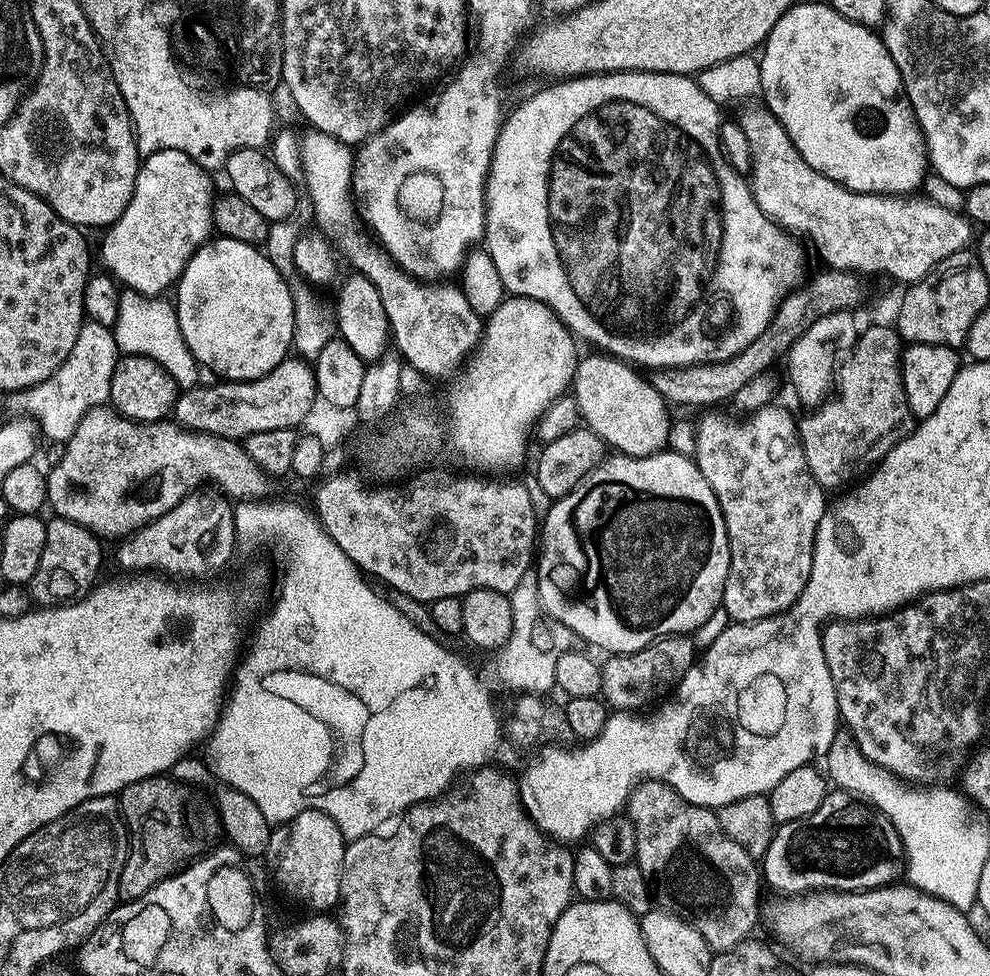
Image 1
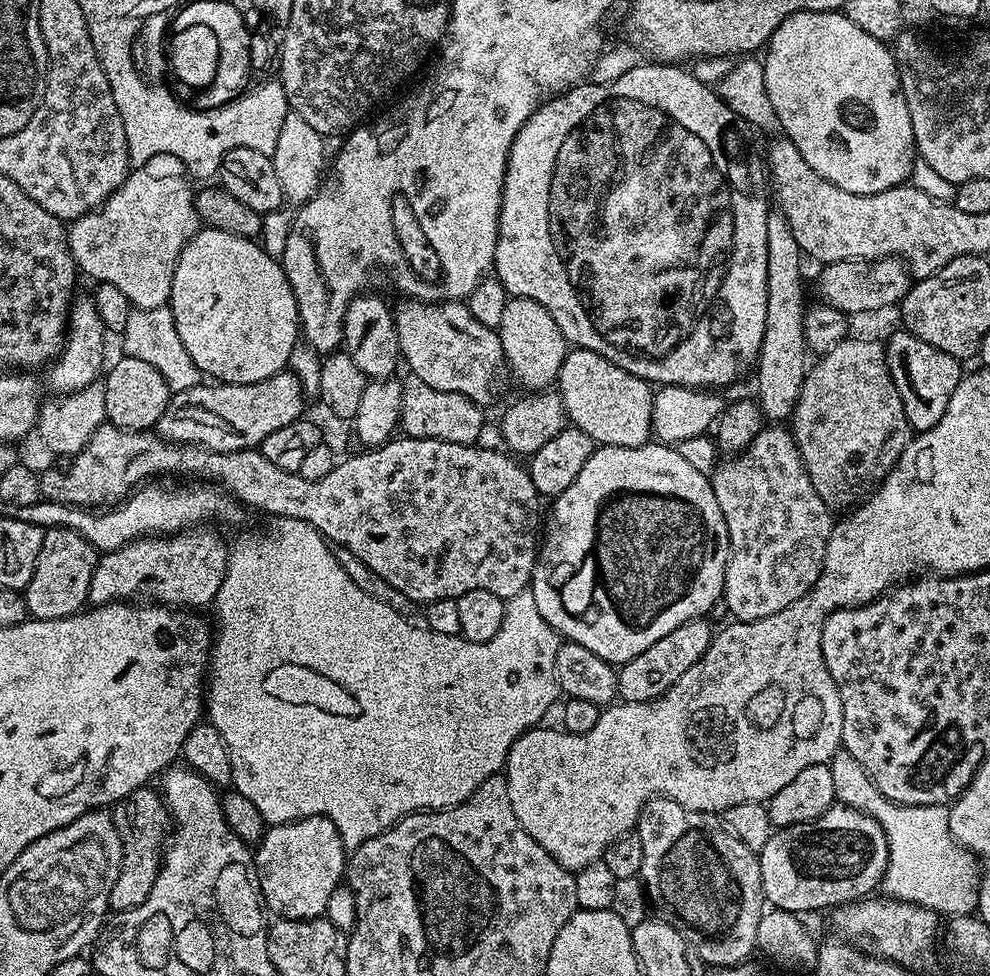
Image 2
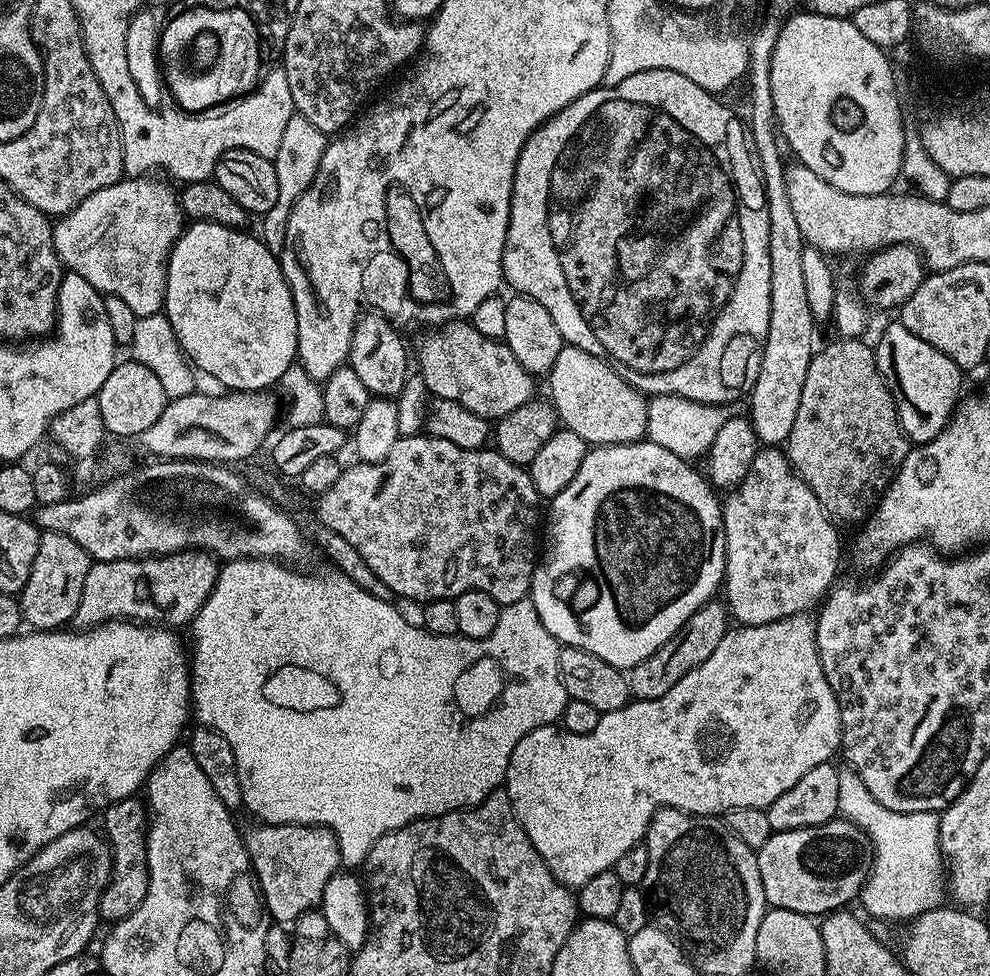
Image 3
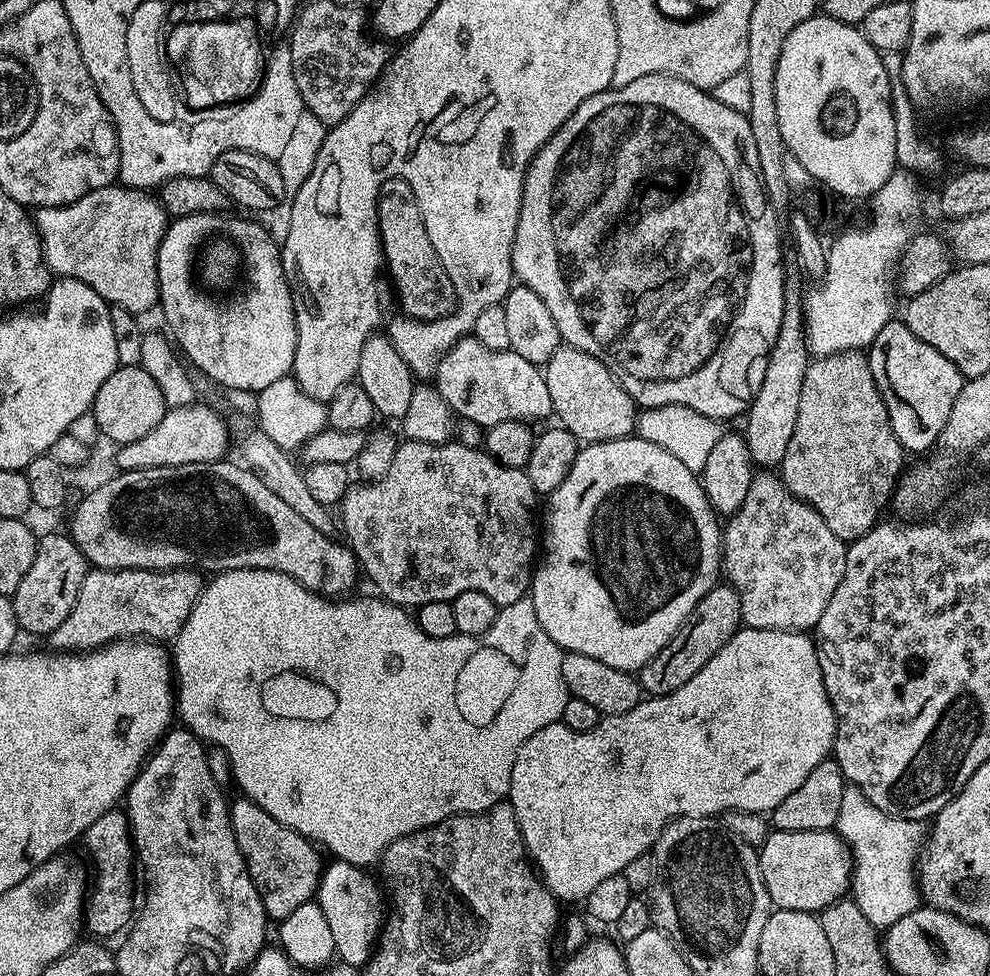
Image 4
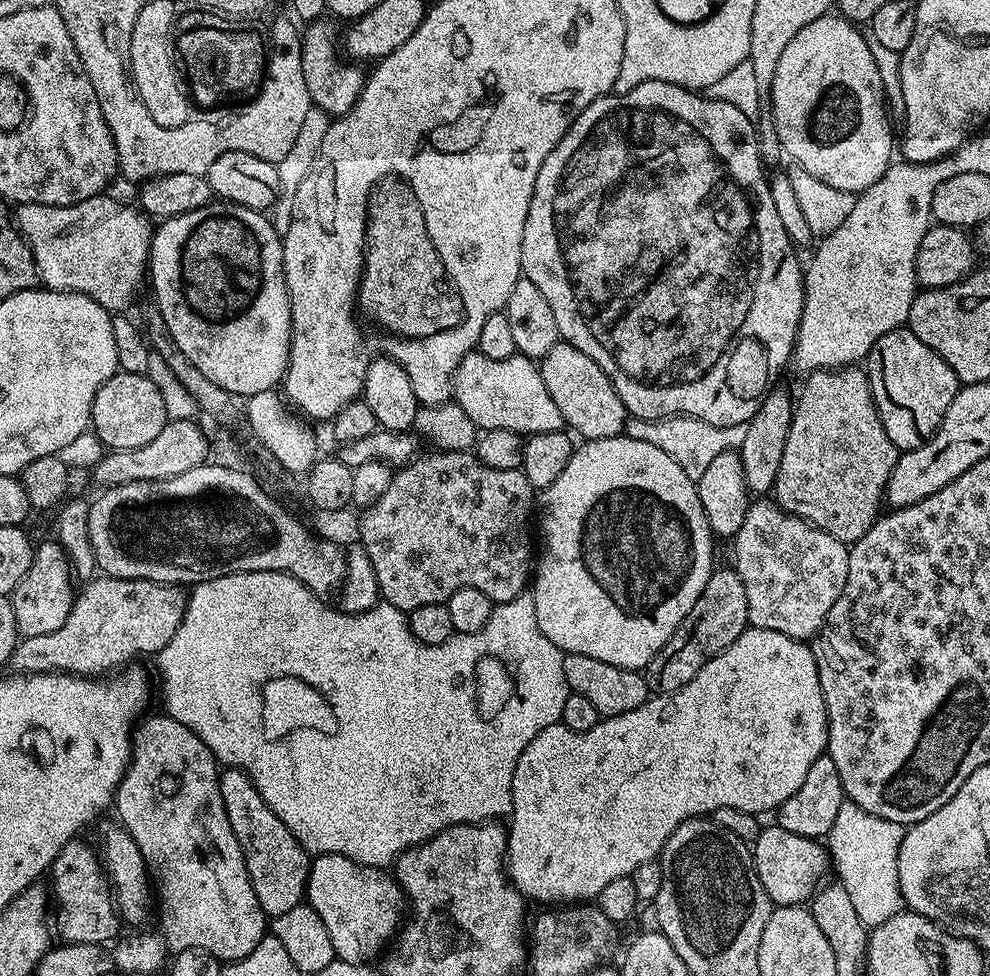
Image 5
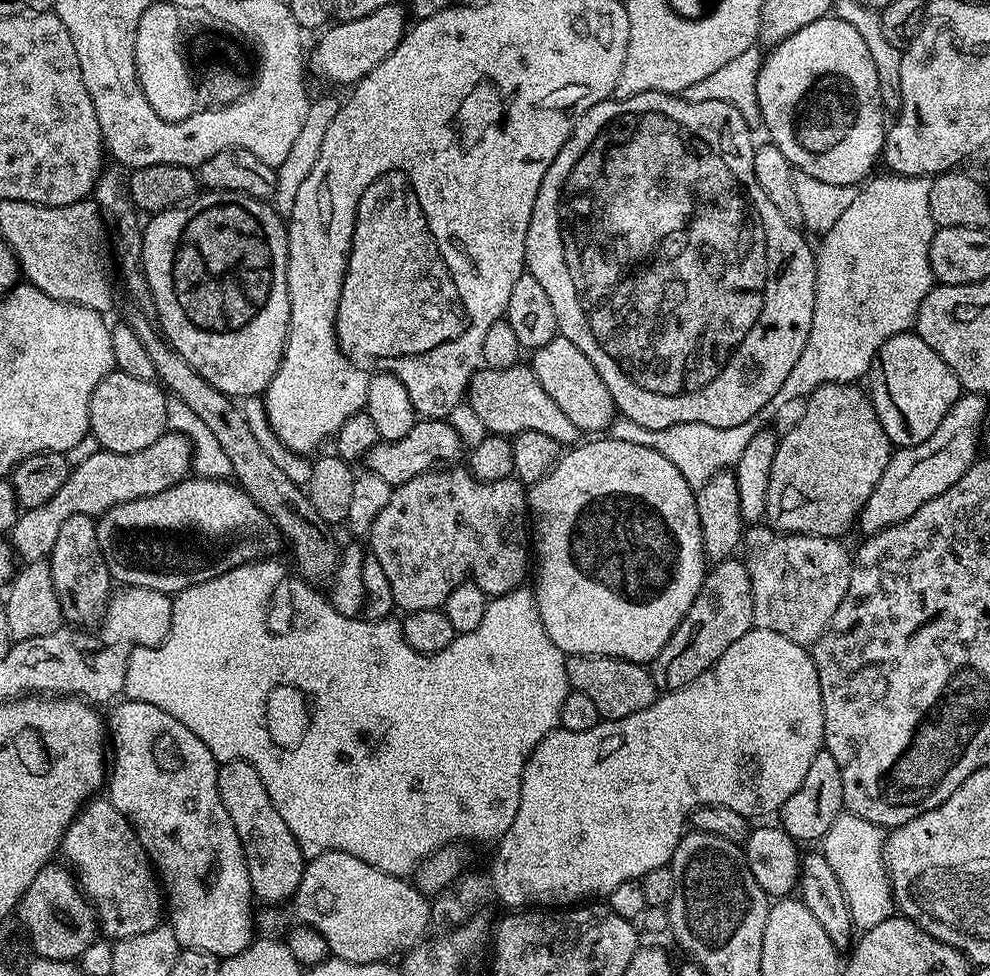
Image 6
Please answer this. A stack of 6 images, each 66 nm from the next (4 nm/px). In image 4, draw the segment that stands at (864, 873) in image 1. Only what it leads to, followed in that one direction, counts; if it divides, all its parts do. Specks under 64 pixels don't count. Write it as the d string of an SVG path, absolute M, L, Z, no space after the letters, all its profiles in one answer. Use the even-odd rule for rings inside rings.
M772 830L769 831L763 844L759 845L758 855L760 857L762 882L770 894L773 905L782 911L802 911L818 914L849 891L852 882L852 852L848 849L844 839L835 831L777 832Z

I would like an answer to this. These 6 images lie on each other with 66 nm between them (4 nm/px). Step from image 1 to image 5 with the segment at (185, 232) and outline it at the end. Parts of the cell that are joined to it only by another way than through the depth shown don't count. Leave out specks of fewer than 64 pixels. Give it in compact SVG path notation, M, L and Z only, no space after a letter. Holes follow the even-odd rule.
M108 195L86 198L68 208L18 204L14 223L32 251L43 287L86 294L109 312L120 314L141 295L140 283L145 283L150 268L154 224L139 207L131 208Z

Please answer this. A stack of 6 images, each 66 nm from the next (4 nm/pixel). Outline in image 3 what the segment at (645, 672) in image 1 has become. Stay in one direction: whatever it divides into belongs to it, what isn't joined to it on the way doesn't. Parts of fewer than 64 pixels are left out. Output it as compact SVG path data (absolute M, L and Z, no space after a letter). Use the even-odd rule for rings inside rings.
M713 598L707 604L703 604L700 609L690 619L680 627L679 630L662 645L657 652L650 654L642 663L636 665L630 672L630 683L632 685L632 696L638 700L653 700L662 698L670 686L674 686L690 670L694 670L722 642L722 638L730 630L730 613L723 603L719 604L719 599Z

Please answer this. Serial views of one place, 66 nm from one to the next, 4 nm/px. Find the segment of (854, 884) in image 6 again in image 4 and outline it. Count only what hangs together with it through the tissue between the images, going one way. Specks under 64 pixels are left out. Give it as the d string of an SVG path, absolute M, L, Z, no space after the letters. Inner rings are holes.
M845 787L842 794L842 806L838 810L838 822L835 831L844 839L848 849L852 852L852 882L850 885L850 899L866 914L866 922L870 922L877 930L886 930L898 922L898 918L906 918L921 903L922 897L918 891L918 880L914 875L914 865L918 860L918 853L922 841L926 836L926 828L919 820L907 820L886 814L878 810L857 788Z

